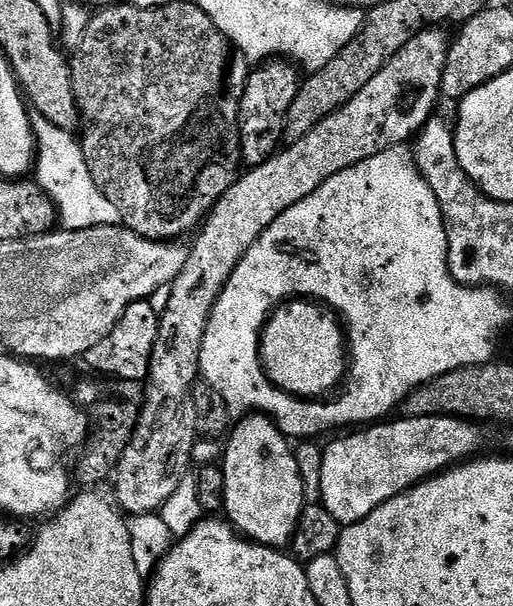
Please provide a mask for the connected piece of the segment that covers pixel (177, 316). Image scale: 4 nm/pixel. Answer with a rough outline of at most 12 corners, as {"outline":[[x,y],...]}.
{"outline":[[421,31],[312,133],[239,174],[168,288],[114,491],[187,478],[220,293],[292,205],[435,114],[451,36]]}

